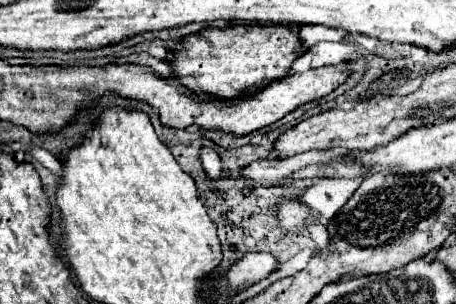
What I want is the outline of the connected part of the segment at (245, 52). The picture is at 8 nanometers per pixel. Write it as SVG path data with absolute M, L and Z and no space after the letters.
M236 24L226 28L204 28L198 34L192 34L182 40L182 50L174 54L172 70L174 76L194 90L196 94L210 94L216 98L238 98L256 94L258 90L266 88L274 80L286 78L288 70L292 68L292 62L298 58L298 50L302 48L302 40L298 36L298 30L284 26L284 24Z

